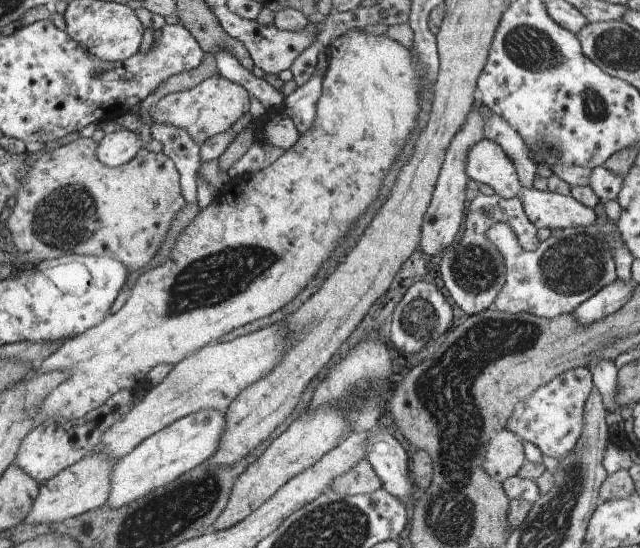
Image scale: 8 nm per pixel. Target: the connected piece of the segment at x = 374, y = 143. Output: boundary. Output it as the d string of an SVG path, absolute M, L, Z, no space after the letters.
M362 28L351 29L338 39L335 39L327 48L328 68L323 75L322 93L316 106L316 115L310 129L307 129L298 141L287 149L273 164L252 174L245 174L240 177L226 178L224 186L213 199L213 202L198 212L198 214L188 222L180 235L176 238L176 243L172 249L172 255L166 261L157 264L154 268L143 272L134 282L130 290L129 300L121 307L121 310L109 314L109 316L93 328L86 330L83 334L78 334L72 339L67 339L58 345L58 349L36 365L40 371L67 371L70 375L65 382L54 388L49 396L42 402L42 409L38 412L37 422L41 424L47 417L76 419L85 417L91 410L99 408L104 402L110 400L119 391L143 387L146 376L151 369L157 365L176 365L186 356L192 355L204 346L217 343L223 334L229 334L239 326L245 326L247 322L253 322L257 318L269 316L283 306L287 306L293 298L299 296L299 292L313 280L321 264L331 256L331 252L340 246L341 240L349 236L349 230L353 228L353 222L367 210L367 206L377 200L379 188L383 184L385 174L389 170L397 156L401 154L407 138L413 134L417 126L417 116L419 116L419 92L421 92L421 82L419 82L419 72L413 64L411 52L408 48L403 48L398 41L388 38L385 35L369 35Z

